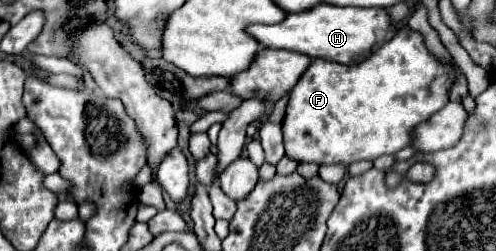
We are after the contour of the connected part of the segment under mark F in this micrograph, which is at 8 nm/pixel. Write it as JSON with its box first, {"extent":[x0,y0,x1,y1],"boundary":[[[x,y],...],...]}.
{"extent":[283,29,457,167],"boundary":[[[399,29],[397,35],[385,43],[383,47],[379,47],[369,59],[361,61],[361,63],[351,63],[351,65],[341,65],[341,63],[331,63],[327,59],[313,59],[311,67],[303,73],[303,77],[299,79],[299,83],[293,87],[291,95],[289,95],[289,103],[287,103],[287,113],[285,113],[285,119],[283,119],[283,145],[285,145],[285,155],[297,163],[317,163],[317,165],[335,165],[335,163],[341,163],[345,167],[349,167],[351,163],[355,161],[375,161],[377,157],[381,155],[393,155],[397,153],[399,149],[407,147],[411,143],[411,129],[417,125],[429,119],[429,117],[442,109],[449,102],[449,89],[453,85],[457,77],[457,69],[451,67],[451,65],[445,65],[445,63],[439,63],[425,47],[423,43],[423,35],[419,31],[413,31],[413,29]]]}

